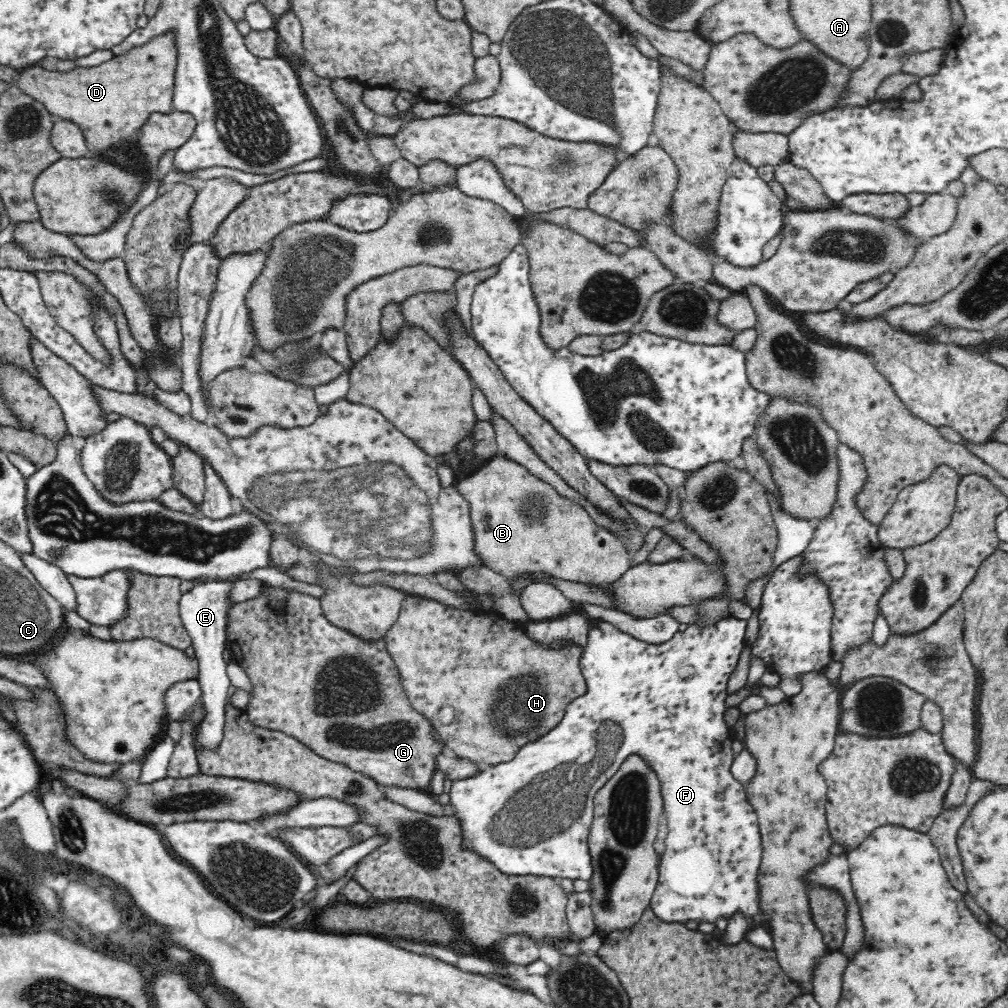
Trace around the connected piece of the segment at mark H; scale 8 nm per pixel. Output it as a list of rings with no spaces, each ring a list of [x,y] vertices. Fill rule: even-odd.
[[[408,595],[404,599],[404,602],[402,602],[396,622],[385,634],[384,639],[386,641],[386,649],[388,649],[390,657],[394,659],[396,667],[400,671],[402,688],[406,691],[408,700],[414,707],[414,710],[432,721],[436,734],[444,742],[448,753],[458,758],[469,758],[469,760],[479,763],[482,766],[494,766],[494,764],[512,760],[516,756],[516,752],[523,746],[526,746],[528,742],[538,740],[546,732],[550,732],[552,728],[558,726],[558,722],[566,714],[566,706],[570,704],[570,700],[576,700],[578,696],[584,696],[586,694],[586,681],[580,668],[580,658],[582,658],[582,652],[584,652],[584,646],[566,643],[559,649],[552,649],[552,646],[541,645],[526,634],[525,628],[519,622],[509,621],[495,611],[467,611],[466,609],[448,607],[437,600],[421,597],[420,595]]]

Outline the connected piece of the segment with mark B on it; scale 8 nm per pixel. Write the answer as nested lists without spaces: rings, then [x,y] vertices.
[[[497,456],[482,464],[456,488],[470,505],[474,529],[474,551],[482,563],[506,579],[524,574],[547,574],[552,578],[592,585],[612,584],[631,568],[631,555],[620,537],[600,527],[578,503],[560,495],[554,487],[538,478],[522,464]]]

